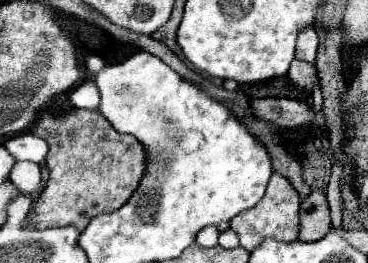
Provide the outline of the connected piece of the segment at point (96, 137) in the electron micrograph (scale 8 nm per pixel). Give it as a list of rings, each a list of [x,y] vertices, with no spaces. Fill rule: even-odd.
[[[71,109],[65,115],[41,113],[31,133],[49,145],[45,157],[49,181],[35,207],[39,229],[75,225],[83,231],[95,215],[117,211],[139,185],[145,169],[143,145],[131,135],[117,133],[99,111]]]

